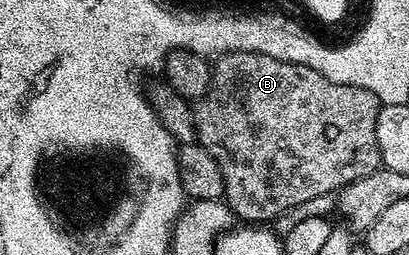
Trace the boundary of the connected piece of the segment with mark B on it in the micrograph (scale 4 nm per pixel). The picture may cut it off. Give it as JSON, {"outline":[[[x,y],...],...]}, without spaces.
{"outline":[[[237,50],[225,53],[219,60],[221,62],[217,66],[215,64],[214,73],[211,75],[211,89],[208,91],[207,97],[201,98],[194,110],[194,138],[204,151],[217,162],[224,181],[223,201],[227,203],[237,219],[241,218],[244,221],[241,223],[275,223],[277,218],[295,211],[297,209],[295,206],[304,206],[307,202],[312,202],[315,198],[330,193],[331,190],[332,193],[339,192],[343,186],[362,180],[373,174],[375,170],[381,169],[380,149],[376,139],[376,121],[380,115],[382,103],[374,96],[374,92],[370,92],[366,88],[338,84],[310,67],[299,66],[293,62],[283,62],[272,56],[259,54],[256,50]]]}

